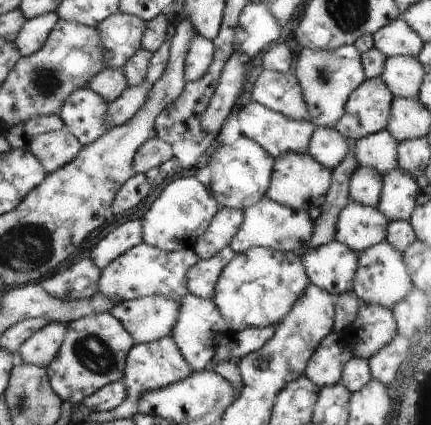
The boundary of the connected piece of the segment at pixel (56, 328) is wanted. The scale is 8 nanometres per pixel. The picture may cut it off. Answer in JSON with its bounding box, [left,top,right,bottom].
[19,322,69,368]

